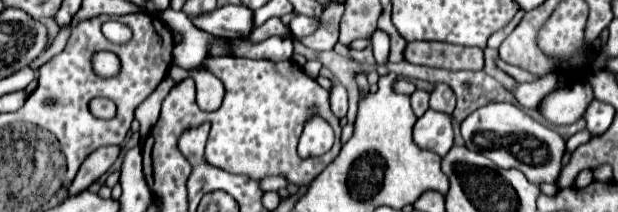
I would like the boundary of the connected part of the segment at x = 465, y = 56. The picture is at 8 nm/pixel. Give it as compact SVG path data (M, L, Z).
M410 41L404 49L404 59L414 65L440 67L450 71L480 71L484 67L484 53L480 49L438 41Z

